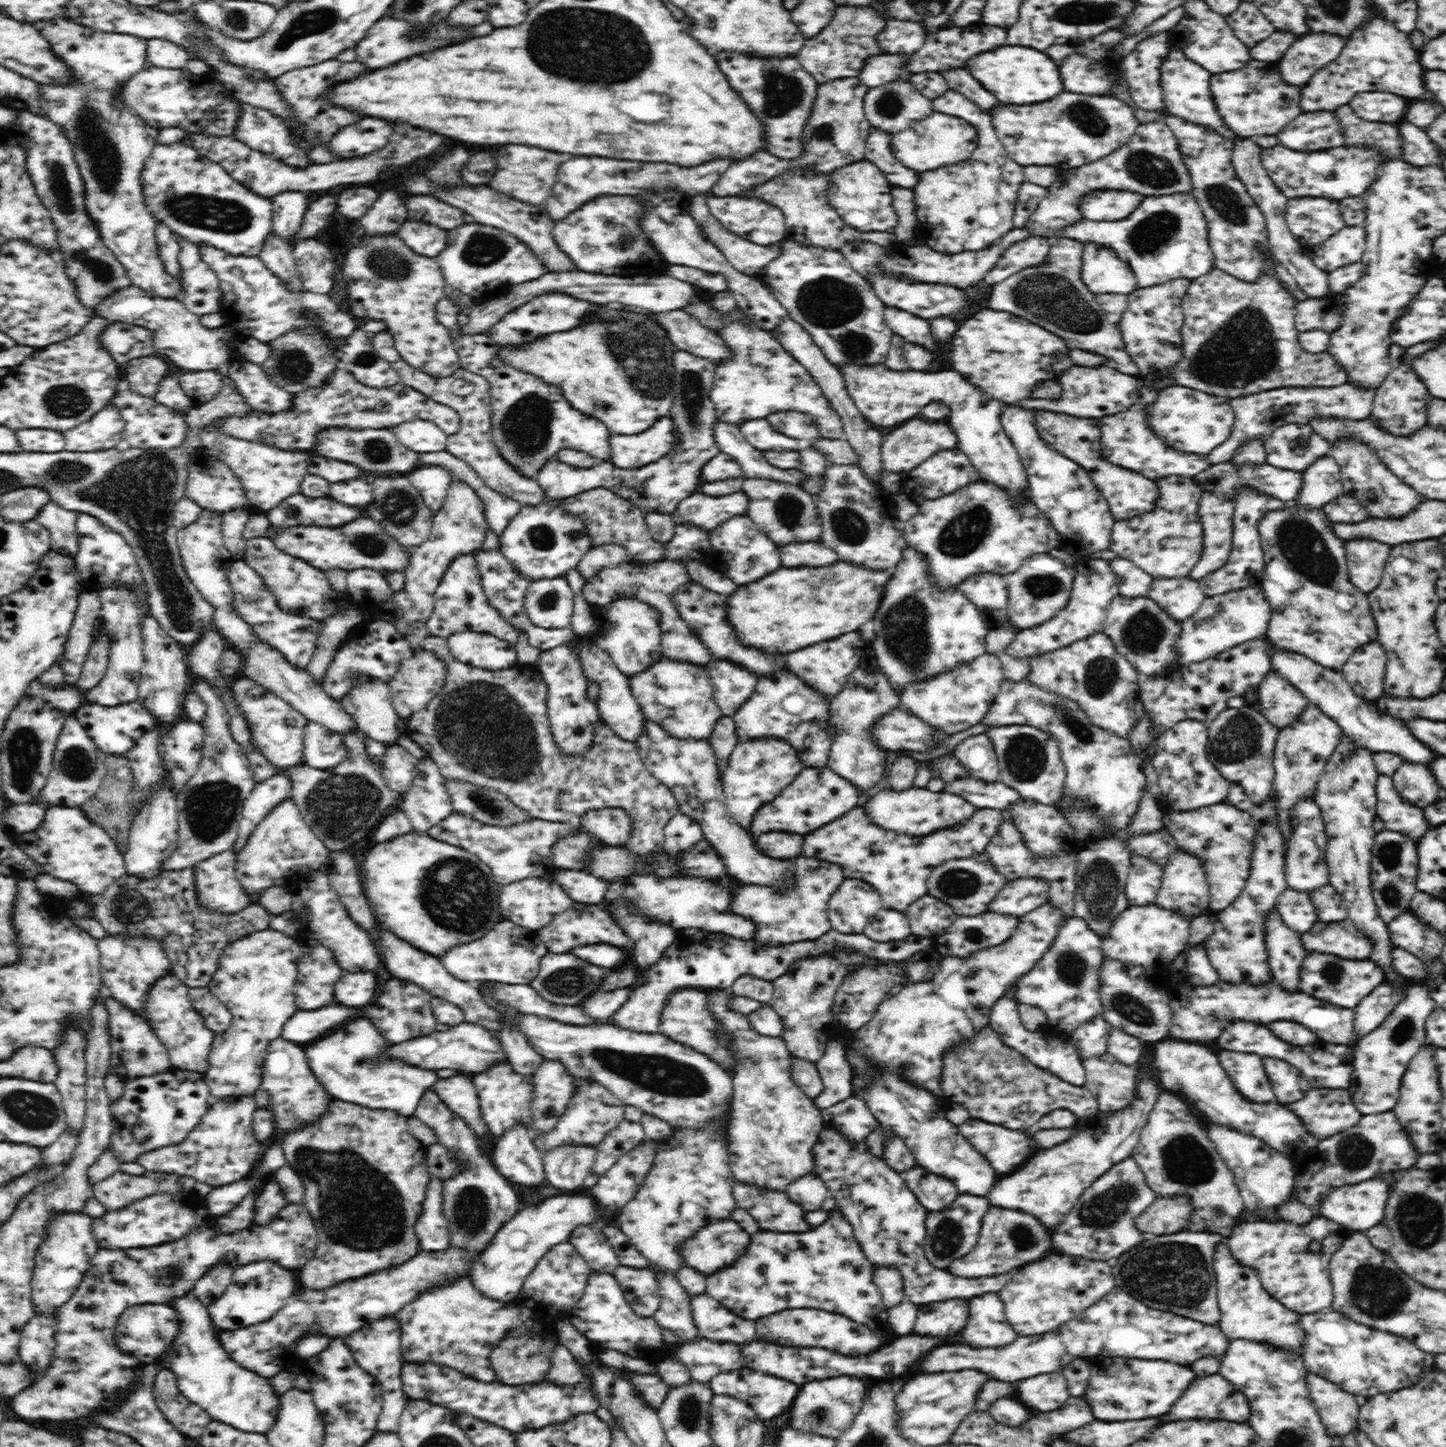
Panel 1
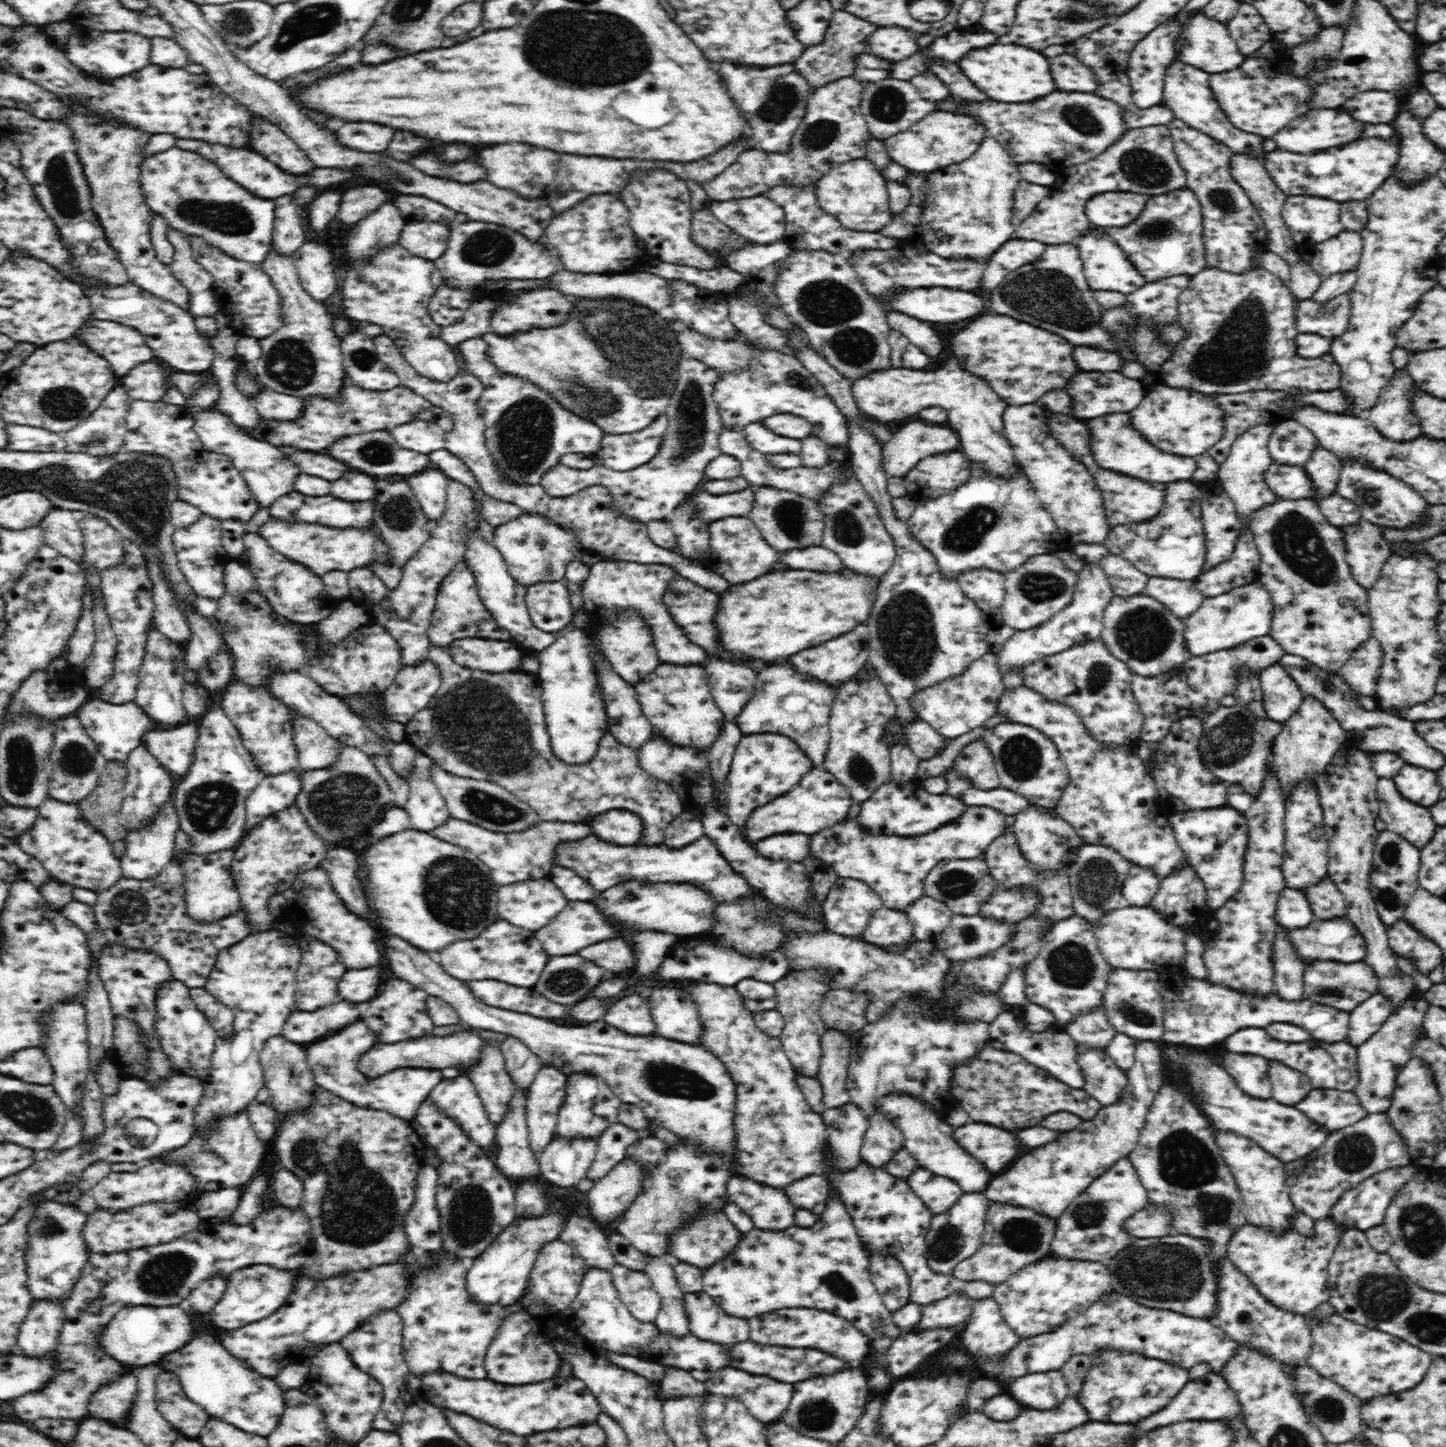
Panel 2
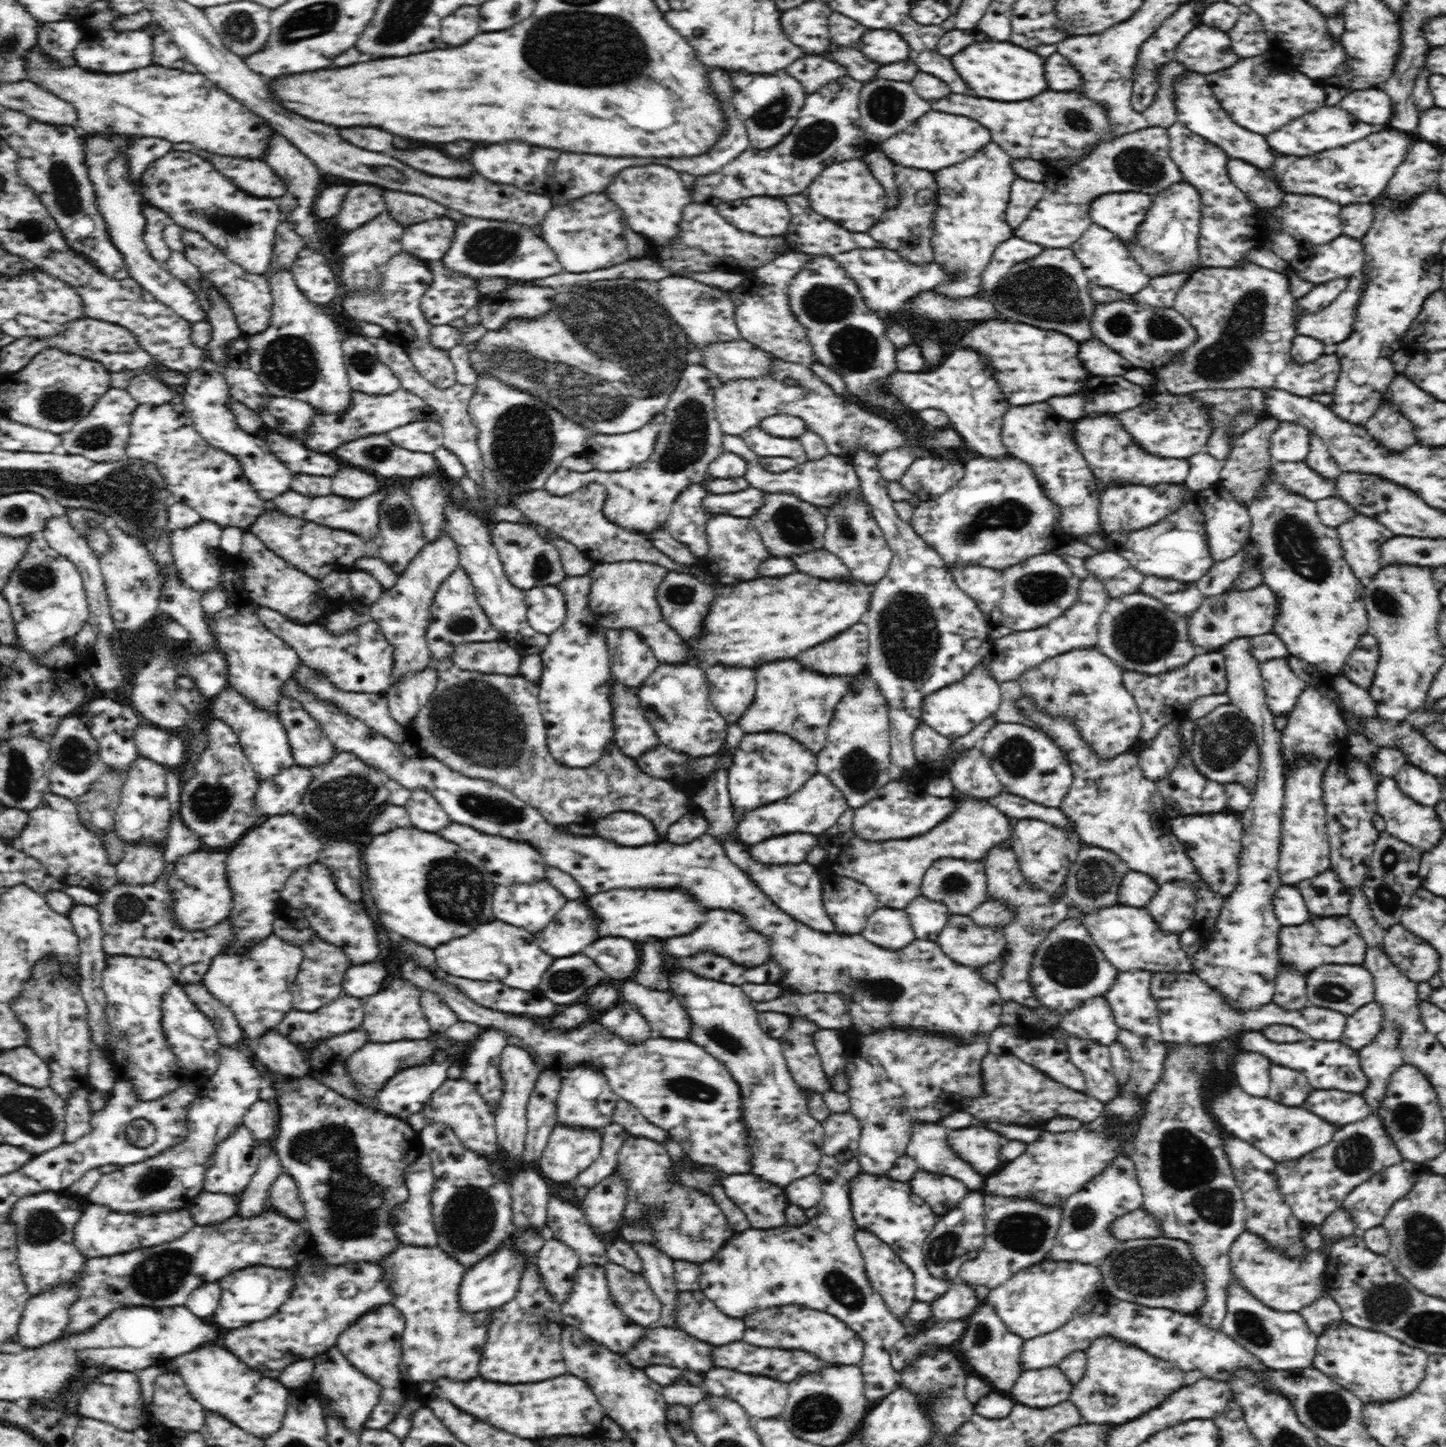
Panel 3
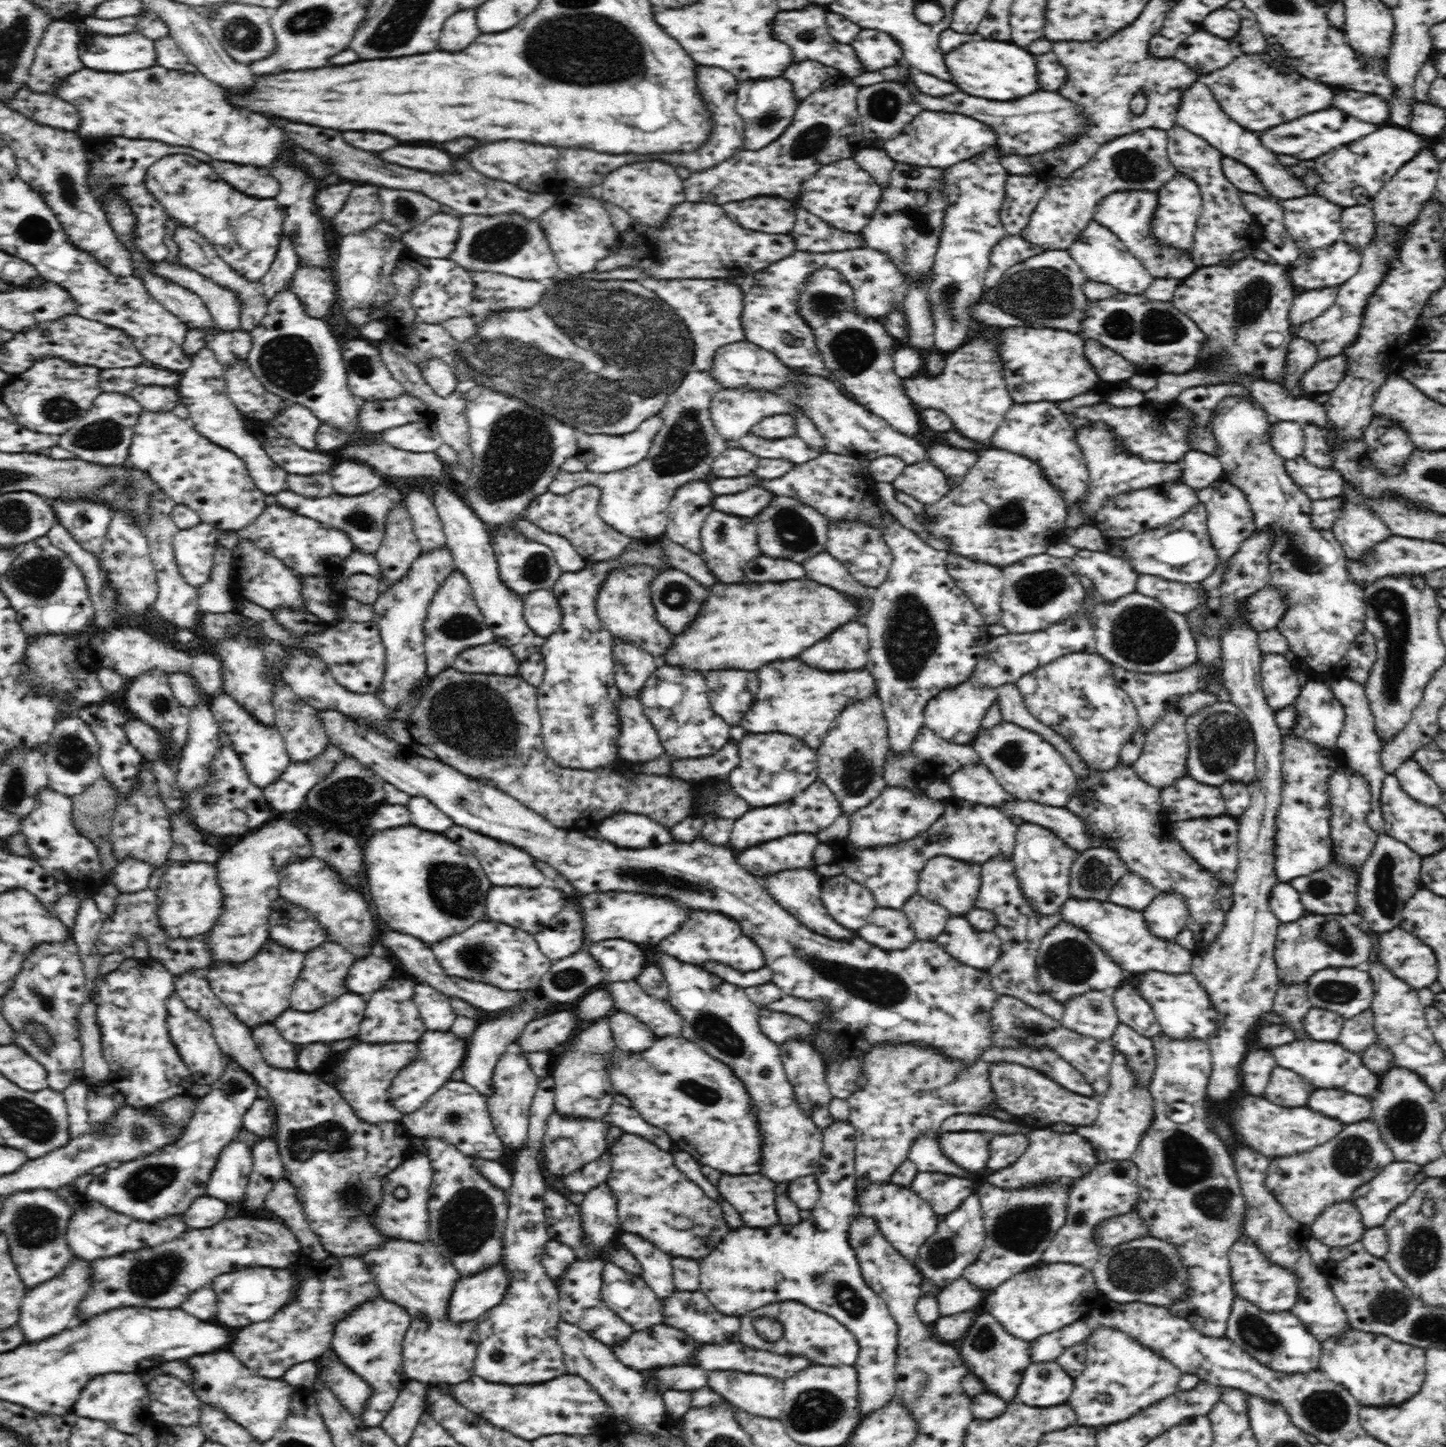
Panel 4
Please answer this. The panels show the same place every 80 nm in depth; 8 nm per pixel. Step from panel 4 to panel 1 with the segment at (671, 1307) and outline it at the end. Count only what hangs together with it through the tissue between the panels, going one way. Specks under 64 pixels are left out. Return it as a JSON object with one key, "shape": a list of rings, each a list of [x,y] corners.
{"shape":[[[707,1293],[691,1296],[691,1308],[700,1338],[734,1344],[754,1340],[754,1322],[738,1318],[732,1312],[726,1312],[726,1308],[714,1298],[710,1298]]]}

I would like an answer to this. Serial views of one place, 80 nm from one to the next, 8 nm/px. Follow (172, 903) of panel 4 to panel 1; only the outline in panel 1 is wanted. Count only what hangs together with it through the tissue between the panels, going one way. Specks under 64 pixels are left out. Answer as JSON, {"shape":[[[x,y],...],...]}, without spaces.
{"shape":[[[228,850],[195,864],[197,902],[212,913],[233,914],[252,905],[234,875],[236,855]]]}

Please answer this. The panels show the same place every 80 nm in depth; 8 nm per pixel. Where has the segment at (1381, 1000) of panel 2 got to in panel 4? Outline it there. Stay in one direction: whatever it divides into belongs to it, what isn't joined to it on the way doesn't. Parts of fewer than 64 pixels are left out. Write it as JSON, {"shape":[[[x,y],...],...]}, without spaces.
{"shape":[[[1366,1008],[1364,1012],[1356,1014],[1354,1018],[1345,1019],[1336,1042],[1350,1052],[1362,1054],[1376,1040],[1374,1015],[1371,1008]]]}

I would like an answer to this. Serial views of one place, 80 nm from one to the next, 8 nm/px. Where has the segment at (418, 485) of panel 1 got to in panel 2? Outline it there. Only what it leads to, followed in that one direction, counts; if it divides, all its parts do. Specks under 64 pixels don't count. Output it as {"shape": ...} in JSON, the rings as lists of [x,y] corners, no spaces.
{"shape":[[[433,467],[410,476],[406,481],[410,484],[425,517],[433,524],[440,520],[446,510],[449,476]]]}

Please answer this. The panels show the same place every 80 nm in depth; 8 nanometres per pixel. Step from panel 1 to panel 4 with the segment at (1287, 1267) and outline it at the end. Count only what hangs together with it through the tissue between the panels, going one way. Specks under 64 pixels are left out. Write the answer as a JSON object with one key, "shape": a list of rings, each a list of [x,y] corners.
{"shape":[[[1242,1236],[1229,1251],[1230,1273],[1235,1297],[1245,1298],[1266,1313],[1289,1311],[1300,1296],[1298,1274],[1292,1274],[1266,1259],[1254,1242]]]}

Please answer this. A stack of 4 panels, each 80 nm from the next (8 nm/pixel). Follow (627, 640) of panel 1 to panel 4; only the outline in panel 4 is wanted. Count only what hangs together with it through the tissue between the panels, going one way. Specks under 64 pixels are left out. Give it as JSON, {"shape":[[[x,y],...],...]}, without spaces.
{"shape":[[[615,636],[612,650],[615,683],[619,691],[623,696],[638,696],[648,676],[662,666],[662,660],[654,660],[654,656],[650,656],[646,650]]]}

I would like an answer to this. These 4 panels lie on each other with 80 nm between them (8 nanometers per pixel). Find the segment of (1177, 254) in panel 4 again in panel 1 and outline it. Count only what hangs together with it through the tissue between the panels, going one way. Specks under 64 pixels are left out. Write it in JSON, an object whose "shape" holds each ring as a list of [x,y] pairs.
{"shape":[[[1096,190],[1084,198],[1086,202],[1080,202],[1080,212],[1086,220],[1094,222],[1124,220],[1144,198],[1144,195],[1128,190]]]}

